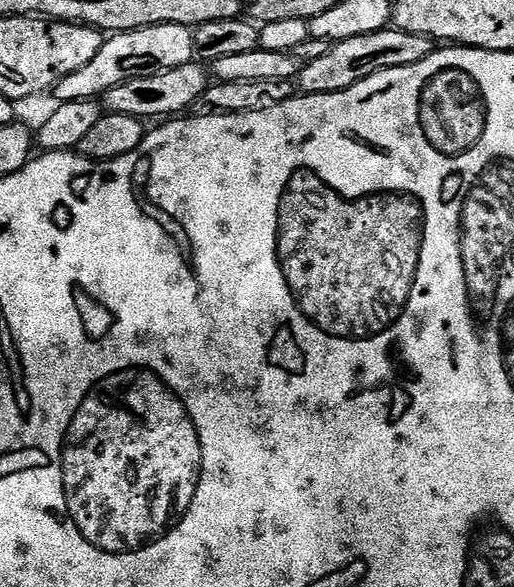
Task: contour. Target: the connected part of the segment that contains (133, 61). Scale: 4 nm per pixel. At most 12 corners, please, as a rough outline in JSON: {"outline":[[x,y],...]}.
{"outline":[[178,23],[113,33],[57,82],[62,103],[194,62]]}

